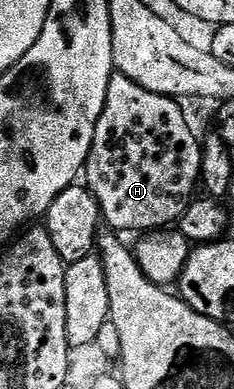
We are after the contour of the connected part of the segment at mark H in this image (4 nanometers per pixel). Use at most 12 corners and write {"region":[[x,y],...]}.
{"region":[[118,72],[85,188],[112,230],[174,226],[203,147],[176,98]]}

